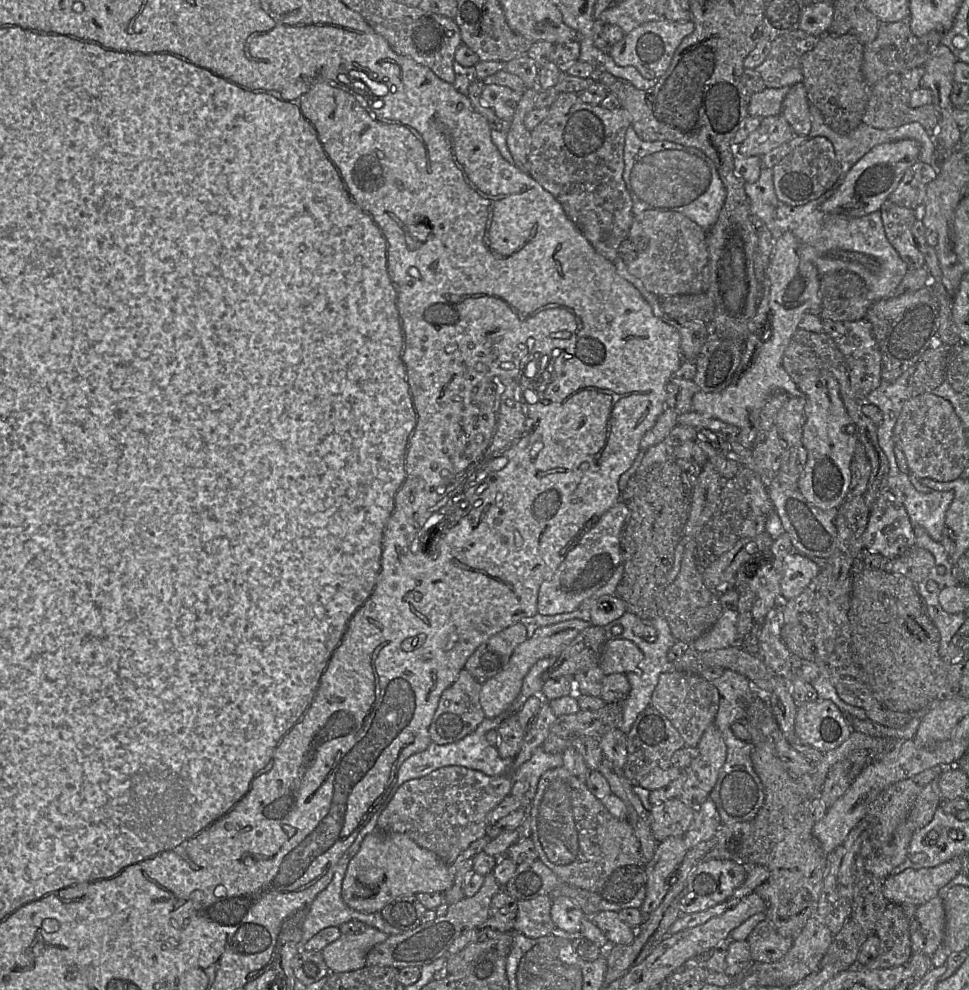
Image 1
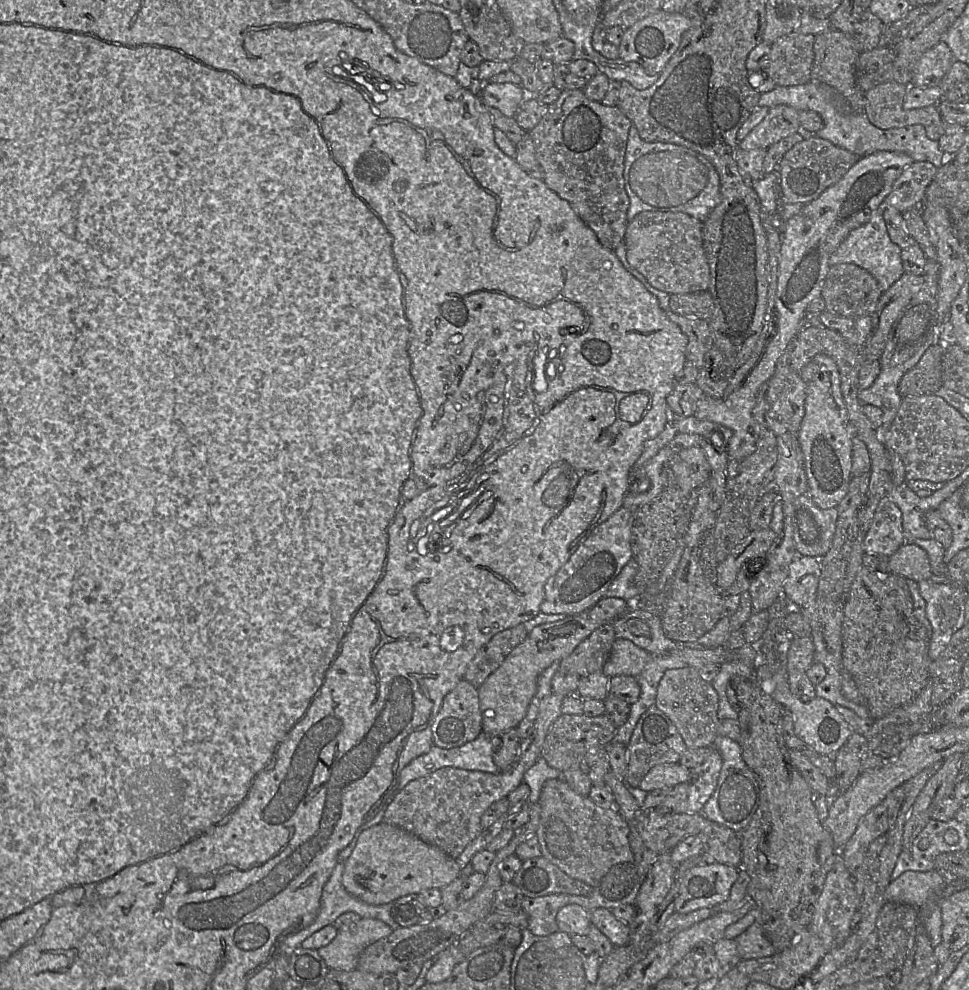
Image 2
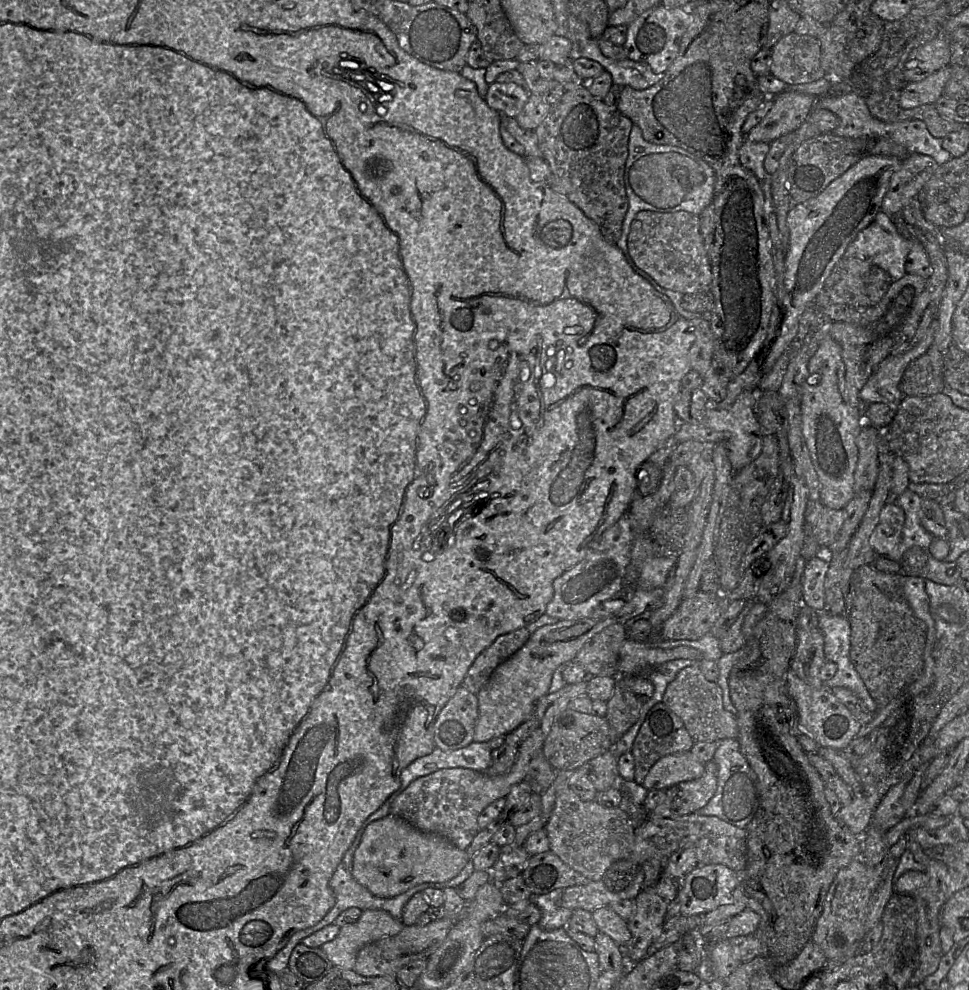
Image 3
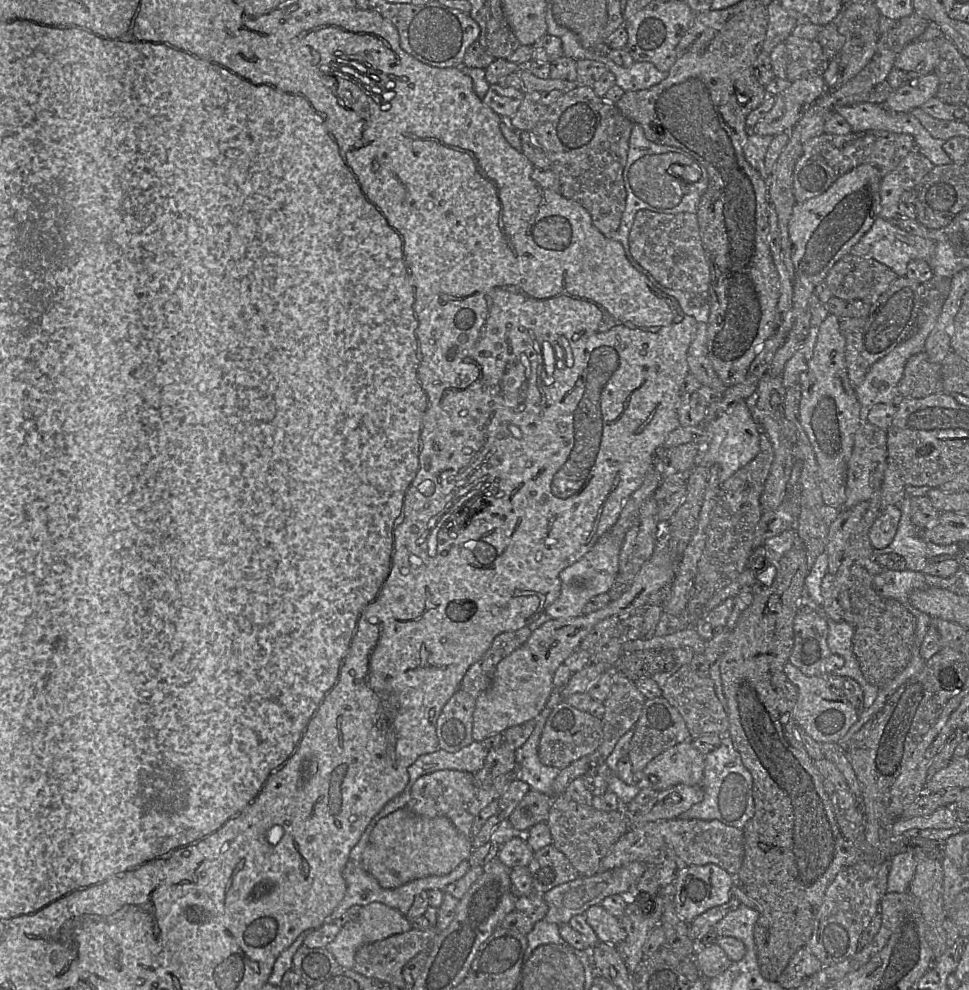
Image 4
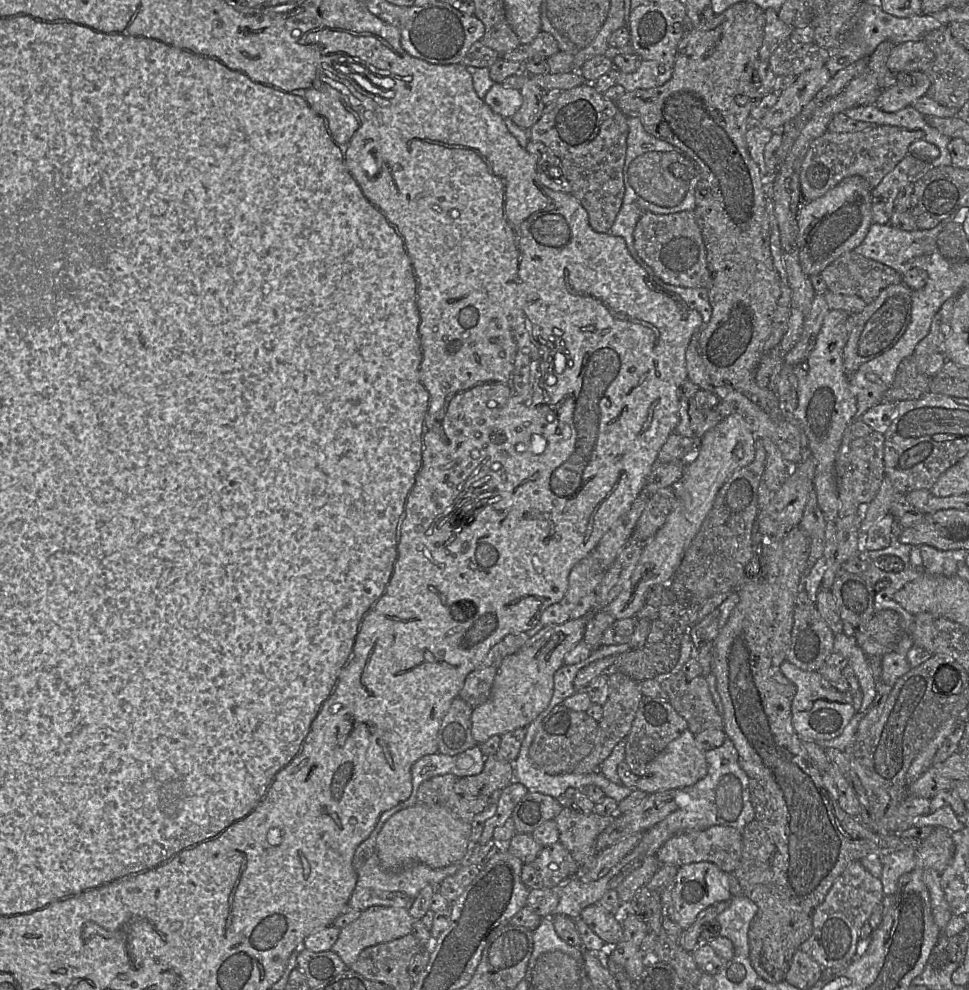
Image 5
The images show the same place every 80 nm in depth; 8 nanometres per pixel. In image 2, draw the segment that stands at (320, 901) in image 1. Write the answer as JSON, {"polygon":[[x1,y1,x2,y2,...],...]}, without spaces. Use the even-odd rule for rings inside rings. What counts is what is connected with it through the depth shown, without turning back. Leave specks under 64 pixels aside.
{"polygon":[[377,810,375,813,375,816,373,816,369,821,364,822,358,828,358,830,356,831,350,844,339,853,337,864,336,864,335,868,333,869,333,872,332,872,331,876,329,877,328,881,326,882,326,884,323,887,320,908,319,908,316,919,308,927,304,928,303,930,299,931,298,933,294,934,294,935,291,935,291,936,288,936,287,938,285,938,282,942,282,944,280,945,280,953,281,954,284,954,285,956,290,957,291,954,293,953,293,951,297,947,302,947,301,943,305,939,307,939,308,937,310,937,312,934,319,931,320,929,324,928,325,926,333,924,334,921,340,915,342,915,346,912,354,912,354,913,358,914,361,918,372,918,372,919,381,920,385,924,389,925,393,930,396,928,399,928,398,924,394,921,394,919,391,916,391,911,392,911,392,906,393,906,392,903,387,903,387,904,382,904,382,905,368,904,368,903,362,901,361,899,349,894,343,885,343,874,344,874,344,870,345,870,346,861,349,858,349,856,351,855,351,853,353,852,360,835,366,829,384,821,384,814,385,814,385,811]]}

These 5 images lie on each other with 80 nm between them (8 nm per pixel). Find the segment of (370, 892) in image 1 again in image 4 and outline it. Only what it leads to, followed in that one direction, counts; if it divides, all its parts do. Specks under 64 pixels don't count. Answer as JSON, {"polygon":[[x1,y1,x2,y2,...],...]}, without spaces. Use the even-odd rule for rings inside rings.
{"polygon":[[404,807,402,809,399,809,387,815,386,817,380,819,377,822,377,824,375,825,375,827,373,828,370,834,368,843,364,849,362,861,363,861,364,868,378,881,378,883,382,888,395,889,416,879,421,879,429,876,442,876,442,875,449,874,456,867,458,867,458,865,461,862,469,859,471,853,474,850,471,840,472,838,467,837,463,835,461,832,459,832,458,829,451,822,451,820,445,816,431,817,431,818,419,816,410,812,406,807]]}

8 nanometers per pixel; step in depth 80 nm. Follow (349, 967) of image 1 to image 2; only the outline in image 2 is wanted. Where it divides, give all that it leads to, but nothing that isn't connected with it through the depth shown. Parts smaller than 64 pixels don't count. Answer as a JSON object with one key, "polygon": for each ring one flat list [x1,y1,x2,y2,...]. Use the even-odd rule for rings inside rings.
{"polygon":[[361,918,348,929,339,929,335,938,317,949,329,970,357,969,358,957,371,944,386,938,393,929,381,920]]}

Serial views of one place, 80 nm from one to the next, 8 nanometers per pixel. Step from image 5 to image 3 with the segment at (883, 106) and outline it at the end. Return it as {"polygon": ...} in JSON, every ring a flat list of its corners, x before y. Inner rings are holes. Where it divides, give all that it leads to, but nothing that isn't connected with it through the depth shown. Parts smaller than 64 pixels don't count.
{"polygon":[[946,66,919,82,911,82,901,90,899,106,912,109,925,104,935,104,942,96,950,77,950,67]]}

